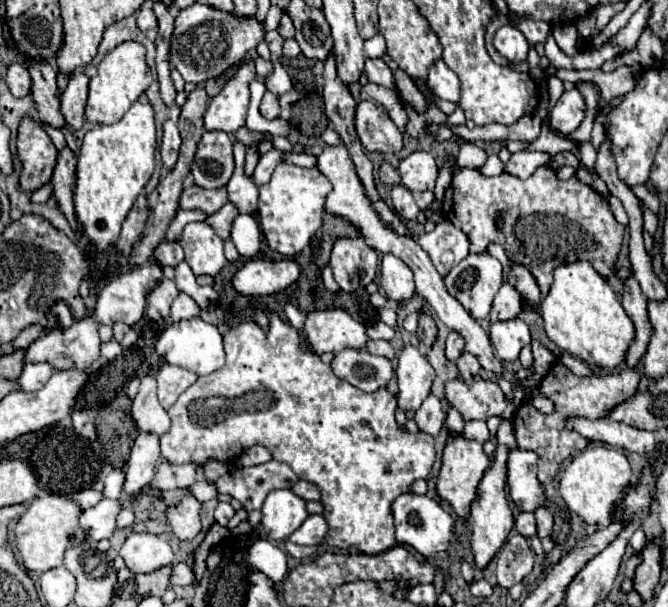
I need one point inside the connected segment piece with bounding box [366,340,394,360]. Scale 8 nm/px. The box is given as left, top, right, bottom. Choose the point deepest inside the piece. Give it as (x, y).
(378, 346)

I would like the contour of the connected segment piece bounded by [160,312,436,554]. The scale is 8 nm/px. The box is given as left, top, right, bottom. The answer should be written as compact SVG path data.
M270 312L270 324L266 328L258 326L254 320L244 320L240 322L238 326L230 328L226 334L224 334L224 350L226 350L226 364L212 372L212 374L206 374L206 376L200 376L186 392L182 392L182 396L176 400L176 404L168 410L168 416L172 420L172 426L170 430L160 438L160 448L162 448L162 456L170 462L170 464L186 464L186 462L194 462L194 464L204 464L206 460L210 458L218 458L218 460L224 460L224 462L232 462L236 460L236 456L240 456L246 448L252 448L254 444L260 444L260 446L266 446L272 454L274 460L280 460L280 462L286 462L302 480L306 482L314 482L320 492L322 492L322 504L324 504L324 518L330 526L324 542L330 546L330 548L338 548L338 550L344 550L346 548L356 548L358 552L364 552L364 554L380 554L392 546L396 546L396 538L394 538L394 516L392 516L392 502L400 496L400 494L406 494L410 492L412 484L418 480L418 478L426 478L432 470L432 464L436 460L434 456L434 438L430 434L410 434L408 430L404 430L396 418L394 418L394 410L396 410L396 400L394 396L386 390L386 388L380 388L376 390L374 394L368 394L368 392L362 392L358 388L354 388L352 384L346 384L344 380L336 378L330 364L324 364L320 360L320 356L316 356L314 352L308 352L302 348L302 340L300 340L300 334L296 328L292 328L288 322L284 322L276 312Z

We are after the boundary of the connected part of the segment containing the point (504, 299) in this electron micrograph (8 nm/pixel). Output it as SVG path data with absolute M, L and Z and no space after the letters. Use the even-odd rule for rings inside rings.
M504 282L500 292L494 298L494 306L492 306L492 312L490 312L490 322L516 318L520 312L522 312L522 296L520 296L520 292L512 284Z

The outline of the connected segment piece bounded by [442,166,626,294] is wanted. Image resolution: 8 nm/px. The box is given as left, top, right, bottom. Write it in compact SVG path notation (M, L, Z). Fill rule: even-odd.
M544 166L538 168L528 180L514 178L506 172L502 172L500 176L486 178L478 170L460 168L458 174L454 172L452 184L444 194L442 216L470 238L472 254L486 252L486 246L490 242L502 244L506 250L506 256L510 260L526 264L526 268L536 278L542 294L546 294L550 290L550 280L552 280L554 268L558 268L560 264L574 262L576 258L588 260L596 268L596 272L600 272L604 278L608 278L618 260L618 254L622 248L622 238L626 232L626 228L620 222L616 222L608 202L598 192L594 192L594 188L582 184L576 176L568 178L568 180L560 180L550 168L544 168ZM496 216L502 218L502 226L494 224Z

